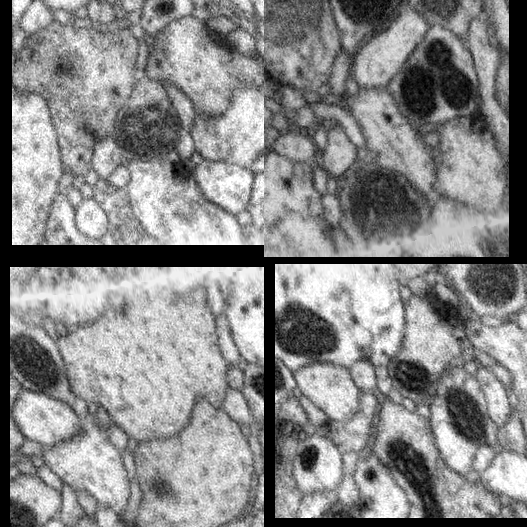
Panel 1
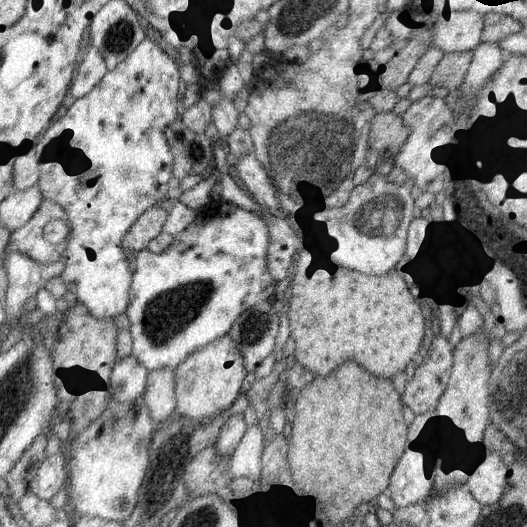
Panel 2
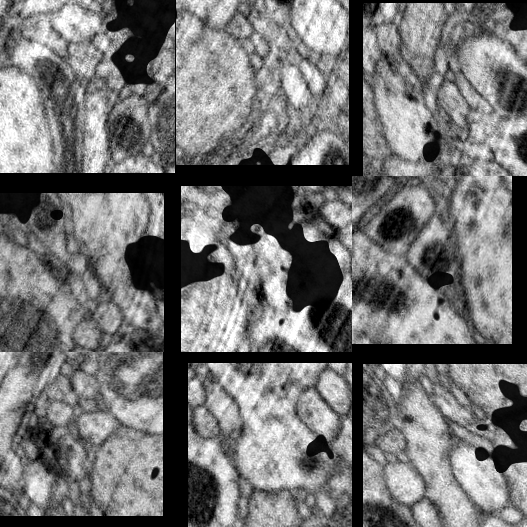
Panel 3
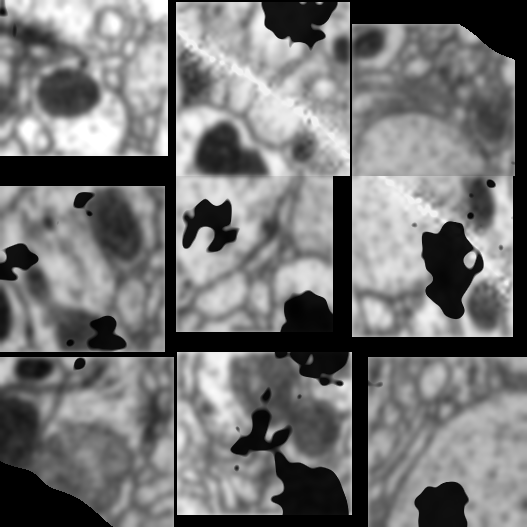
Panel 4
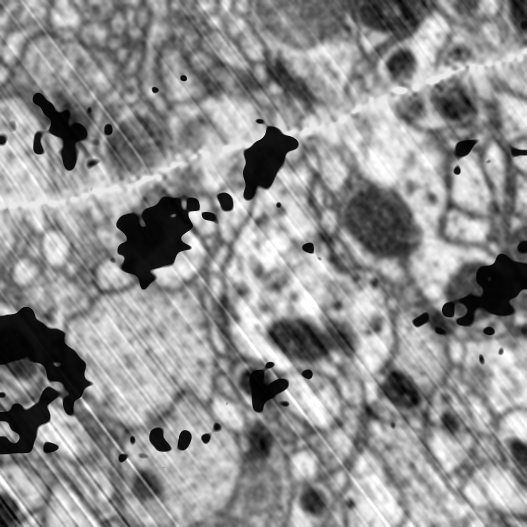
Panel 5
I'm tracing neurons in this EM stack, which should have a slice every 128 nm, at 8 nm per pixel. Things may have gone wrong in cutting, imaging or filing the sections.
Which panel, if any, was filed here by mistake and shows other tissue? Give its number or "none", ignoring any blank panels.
none

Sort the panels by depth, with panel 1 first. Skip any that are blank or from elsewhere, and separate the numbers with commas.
1, 5, 4, 3, 2

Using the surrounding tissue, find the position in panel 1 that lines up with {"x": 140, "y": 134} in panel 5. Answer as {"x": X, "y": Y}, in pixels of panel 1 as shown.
{"x": 149, "y": 117}

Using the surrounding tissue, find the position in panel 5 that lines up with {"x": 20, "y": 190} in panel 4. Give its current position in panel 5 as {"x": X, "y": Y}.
{"x": 461, "y": 198}

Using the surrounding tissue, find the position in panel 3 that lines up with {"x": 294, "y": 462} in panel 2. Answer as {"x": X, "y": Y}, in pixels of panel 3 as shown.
{"x": 244, "y": 98}

